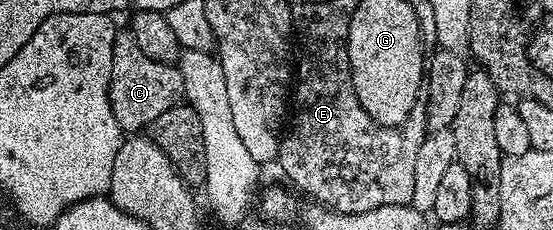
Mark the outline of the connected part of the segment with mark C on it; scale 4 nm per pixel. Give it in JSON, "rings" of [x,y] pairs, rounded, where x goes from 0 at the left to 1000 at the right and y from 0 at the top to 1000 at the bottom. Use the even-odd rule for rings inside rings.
{"rings":[[[235,135],[208,139],[203,187],[203,309],[199,313],[199,461],[210,535],[224,570],[269,565],[275,517],[297,500],[304,465],[331,435],[335,361],[320,278],[268,257]]]}

